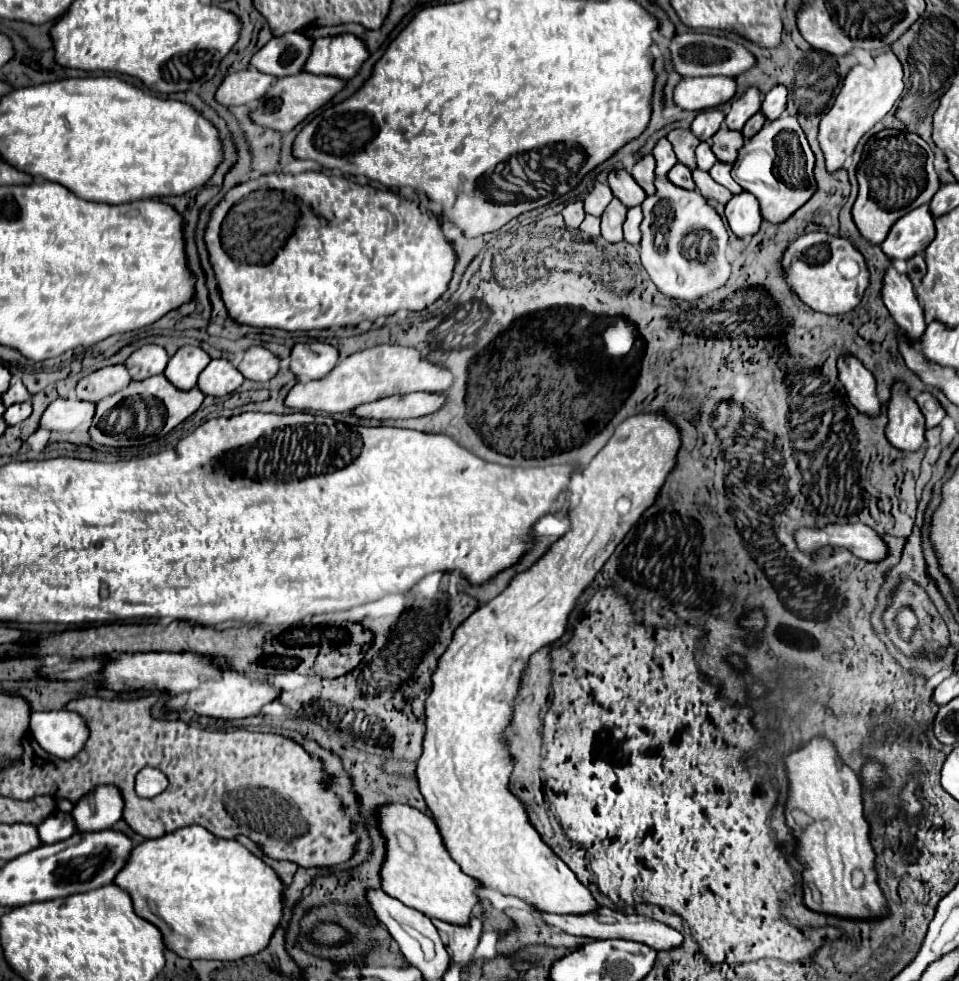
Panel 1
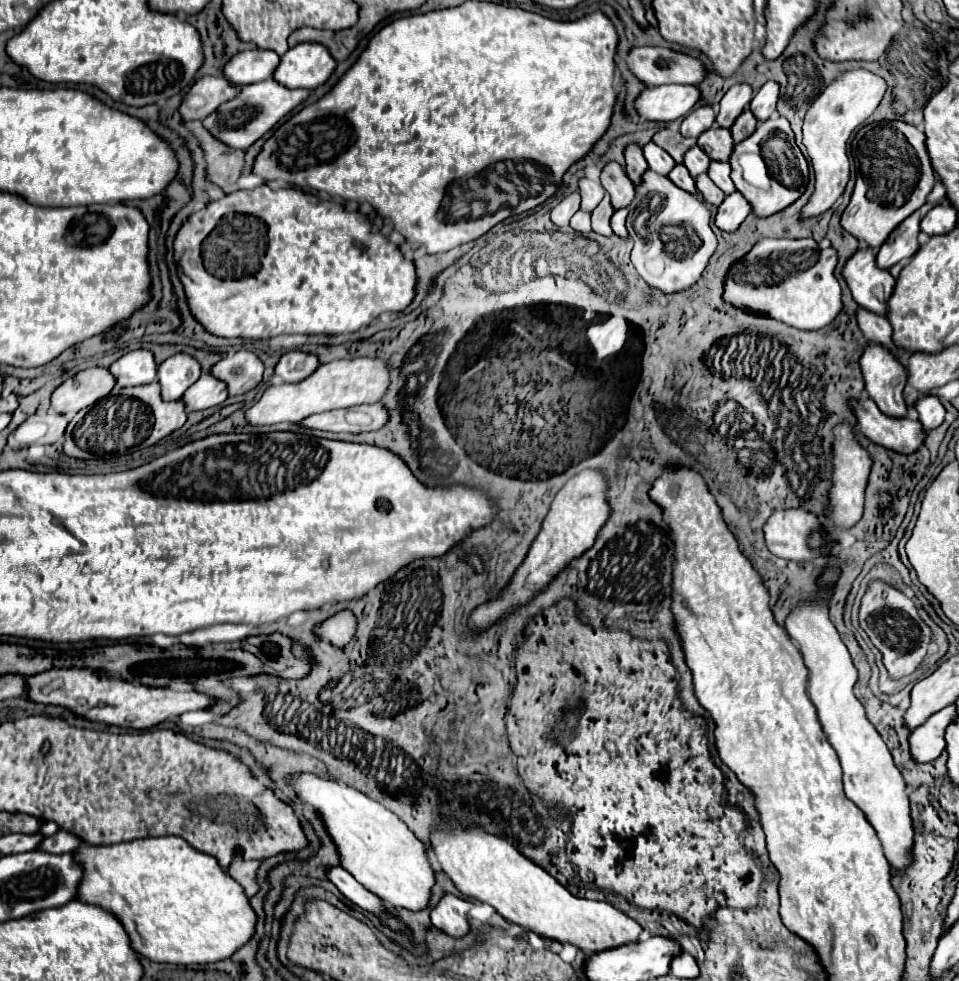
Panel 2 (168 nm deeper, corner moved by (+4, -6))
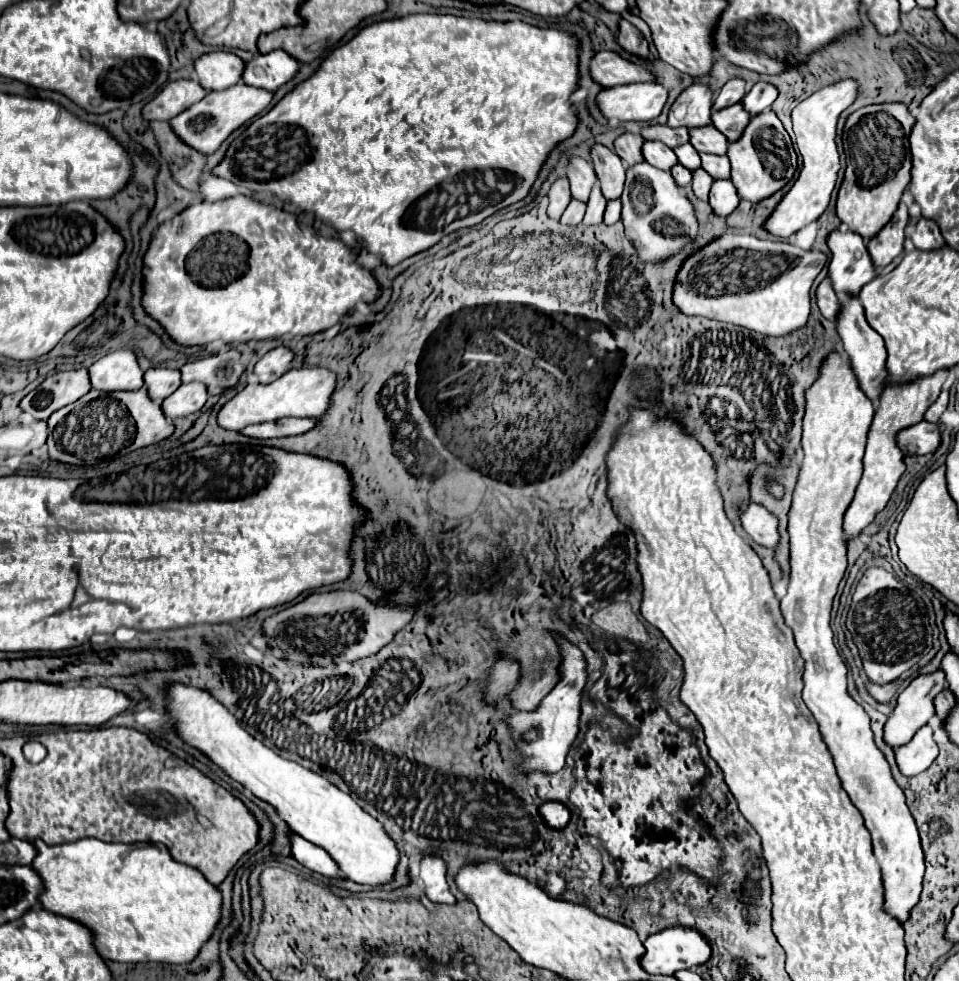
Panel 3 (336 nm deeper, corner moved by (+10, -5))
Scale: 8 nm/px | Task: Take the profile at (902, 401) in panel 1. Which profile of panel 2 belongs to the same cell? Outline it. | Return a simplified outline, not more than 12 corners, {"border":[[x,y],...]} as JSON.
{"border":[[881,343],[859,359],[865,389],[891,417],[907,415],[905,367]]}

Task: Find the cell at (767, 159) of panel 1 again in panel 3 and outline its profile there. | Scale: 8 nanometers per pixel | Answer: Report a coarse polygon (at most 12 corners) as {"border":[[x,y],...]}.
{"border":[[773,110],[729,146],[731,182],[749,202],[797,176],[797,154]]}

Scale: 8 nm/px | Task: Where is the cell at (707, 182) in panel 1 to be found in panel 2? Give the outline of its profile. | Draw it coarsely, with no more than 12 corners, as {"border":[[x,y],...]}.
{"border":[[707,173],[695,179],[697,191],[715,207],[725,193],[709,179]]}

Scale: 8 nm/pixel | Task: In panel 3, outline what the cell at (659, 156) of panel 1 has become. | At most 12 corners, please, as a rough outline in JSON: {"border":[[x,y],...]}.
{"border":[[645,142],[643,158],[669,172],[677,156],[663,142]]}

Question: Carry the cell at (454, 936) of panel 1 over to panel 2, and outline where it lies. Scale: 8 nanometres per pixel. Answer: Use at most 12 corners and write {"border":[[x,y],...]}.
{"border":[[445,893],[431,923],[451,937],[469,933],[471,901]]}

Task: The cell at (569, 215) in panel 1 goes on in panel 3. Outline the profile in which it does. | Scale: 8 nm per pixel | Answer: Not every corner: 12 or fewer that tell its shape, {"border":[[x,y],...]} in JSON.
{"border":[[567,178],[555,180],[549,190],[547,216],[559,220],[571,202]]}

